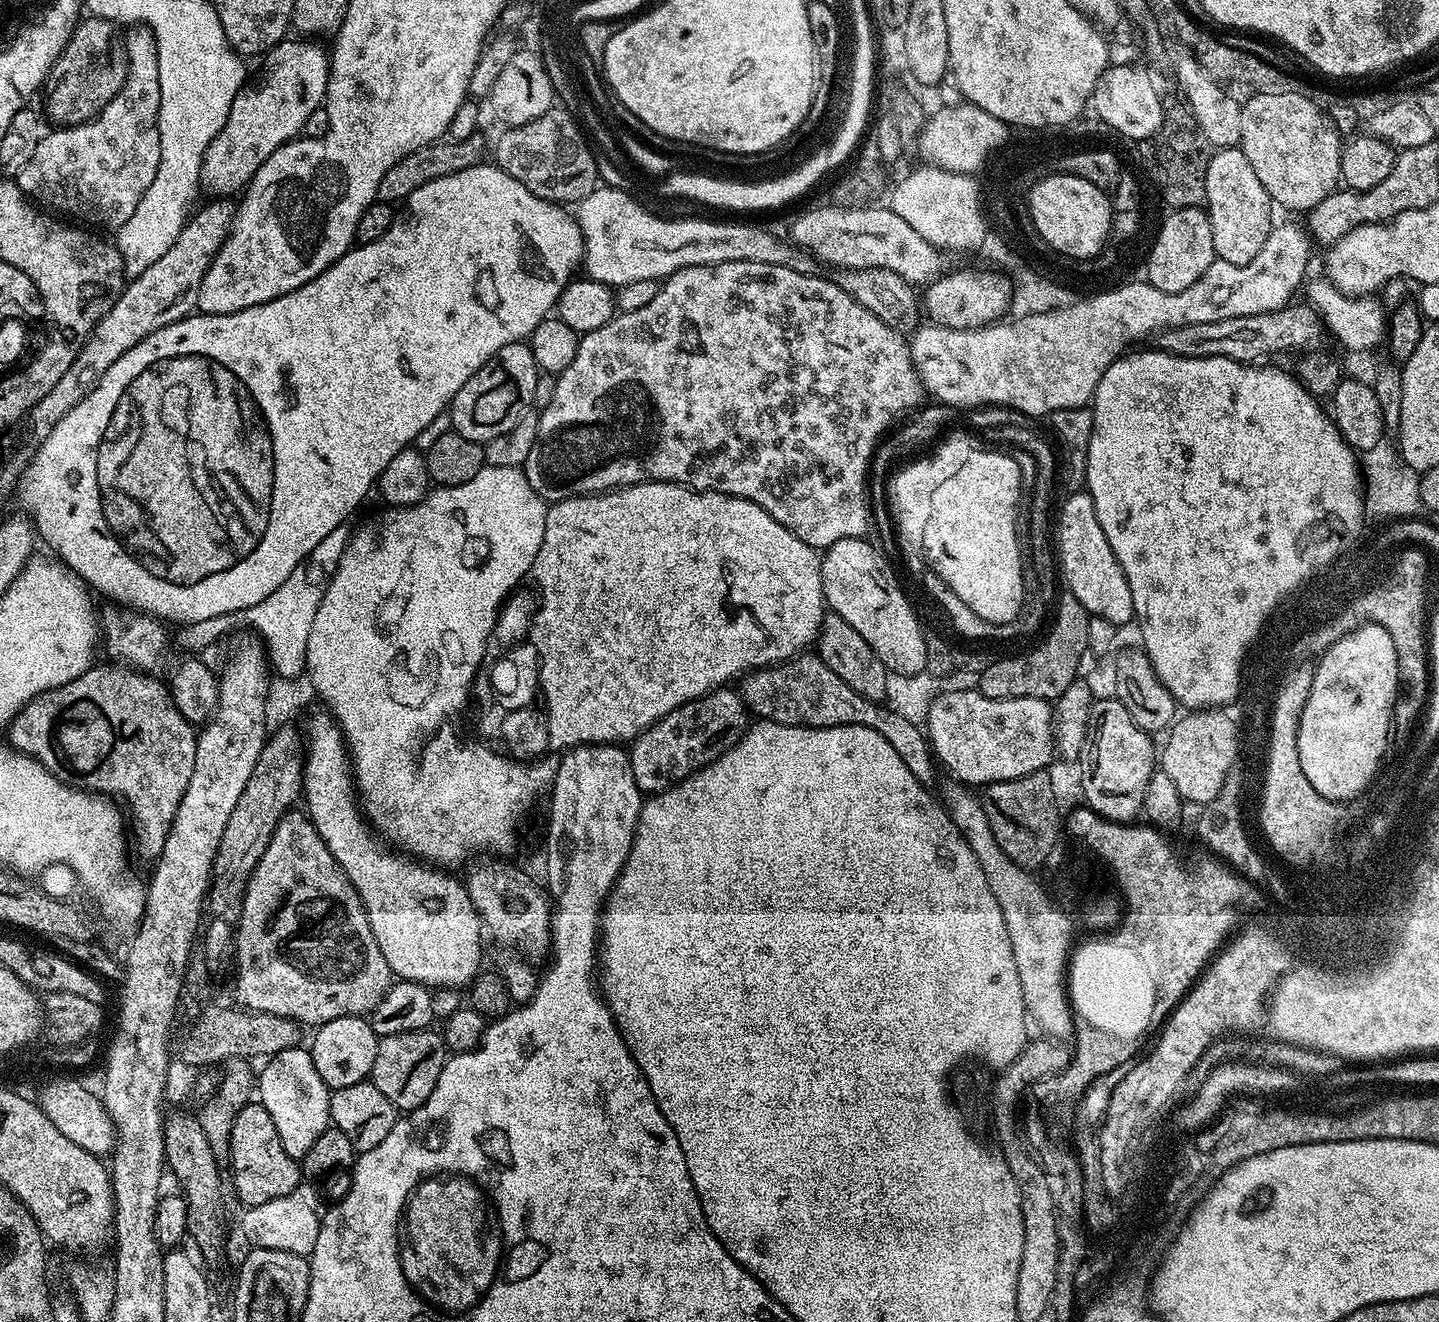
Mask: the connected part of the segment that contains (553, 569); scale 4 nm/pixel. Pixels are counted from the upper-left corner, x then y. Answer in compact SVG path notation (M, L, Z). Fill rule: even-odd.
M649 482L646 484L630 484L627 488L619 490L609 490L601 492L594 496L575 496L569 500L557 500L549 507L546 514L546 534L542 534L542 546L538 546L538 558L534 558L532 563L531 579L536 579L536 584L540 587L540 600L538 596L538 607L535 609L534 615L530 620L530 628L532 626L532 636L530 642L537 648L537 658L539 660L539 691L544 694L543 711L546 713L548 726L548 742L554 749L567 750L569 748L578 748L581 746L591 746L594 744L606 744L609 746L619 745L620 740L631 742L636 739L651 724L657 724L659 720L666 714L670 714L678 706L682 706L686 702L696 700L700 696L706 696L709 692L714 692L725 687L727 680L732 680L735 676L743 677L745 674L751 674L757 670L771 668L778 664L783 664L803 653L805 650L817 643L820 635L820 627L824 621L824 613L826 611L826 601L824 598L824 587L822 586L822 574L820 573L821 557L818 555L817 549L812 548L806 542L802 542L802 538L798 538L790 530L786 530L786 526L782 526L778 522L774 522L774 518L770 518L770 514L766 514L766 510L762 510L762 506L758 506L749 500L743 500L737 496L727 496L721 492L697 492L690 488L685 488L683 484L666 484L663 482Z

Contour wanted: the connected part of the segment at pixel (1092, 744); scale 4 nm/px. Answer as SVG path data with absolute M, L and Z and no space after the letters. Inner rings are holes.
M1115 698L1093 699L1092 720L1095 723L1091 725L1084 753L1078 761L1083 803L1108 820L1135 821L1141 815L1146 786L1154 771L1153 737L1133 722L1130 710Z

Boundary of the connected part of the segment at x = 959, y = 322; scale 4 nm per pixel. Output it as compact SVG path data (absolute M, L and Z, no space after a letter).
M954 272L948 275L937 277L923 289L924 312L931 323L954 330L982 328L997 323L1009 311L1013 285L1008 278L990 272Z

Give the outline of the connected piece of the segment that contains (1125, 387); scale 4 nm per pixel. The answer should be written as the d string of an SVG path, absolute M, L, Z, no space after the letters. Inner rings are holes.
M1151 350L1151 351L1152 351L1152 352L1132 352L1132 351L1129 351L1129 352L1128 352L1128 353L1127 353L1127 354L1125 354L1125 355L1123 355L1123 356L1121 356L1121 357L1120 357L1120 359L1118 359L1118 360L1115 360L1115 361L1114 361L1114 362L1113 362L1113 363L1112 363L1112 364L1111 364L1111 366L1109 366L1109 368L1108 368L1108 369L1106 369L1106 370L1105 370L1105 371L1104 371L1104 373L1103 373L1103 374L1102 374L1102 378L1101 378L1101 379L1100 379L1100 381L1099 381L1099 382L1098 382L1098 386L1097 386L1097 387L1096 387L1096 394L1095 394L1095 396L1093 396L1093 397L1092 397L1092 399L1091 399L1091 401L1090 401L1090 407L1091 407L1091 409L1092 409L1092 437L1091 437L1091 438L1090 438L1090 446L1089 446L1089 447L1088 447L1088 466L1087 466L1087 469L1086 469L1086 491L1087 491L1087 493L1088 493L1088 495L1089 495L1089 496L1091 496L1091 497L1092 497L1092 501L1093 501L1093 502L1094 502L1094 510L1095 510L1095 511L1096 511L1096 513L1097 513L1097 514L1098 514L1098 526L1102 526L1102 534L1106 534L1106 542L1110 542L1110 550L1114 550L1114 558L1118 558L1118 562L1119 562L1119 563L1120 563L1120 565L1121 565L1121 566L1122 566L1122 570L1123 570L1123 571L1124 571L1124 577L1125 577L1125 578L1126 578L1126 582L1127 582L1127 583L1128 583L1128 585L1129 585L1129 586L1130 586L1130 598L1131 598L1131 599L1132 599L1132 601L1133 601L1133 602L1134 602L1134 620L1135 620L1135 623L1136 623L1136 624L1137 624L1137 625L1138 625L1138 624L1139 624L1139 623L1140 623L1140 636L1141 636L1141 638L1142 638L1142 639L1144 639L1144 644L1143 644L1143 643L1142 643L1142 650L1143 650L1143 652L1144 652L1144 653L1146 653L1146 655L1147 655L1147 656L1148 656L1148 657L1149 657L1149 658L1150 658L1150 662L1151 662L1151 663L1152 663L1152 665L1153 665L1153 666L1154 666L1154 670L1155 670L1155 671L1156 671L1156 673L1157 673L1157 674L1158 674L1158 678L1159 678L1159 679L1160 679L1160 681L1161 681L1161 682L1162 682L1162 684L1163 684L1163 685L1164 685L1164 686L1166 686L1166 688L1167 688L1167 689L1168 689L1168 690L1170 690L1170 692L1171 692L1171 694L1172 694L1172 696L1173 696L1173 697L1174 697L1174 699L1176 699L1176 700L1177 700L1177 703L1178 703L1178 704L1179 704L1179 707L1180 707L1180 708L1182 708L1182 707L1183 707L1183 706L1184 706L1184 705L1186 705L1186 704L1217 704L1217 702L1220 702L1220 701L1221 701L1221 700L1223 700L1223 699L1225 699L1225 698L1227 698L1227 696L1228 696L1228 695L1232 695L1232 692L1233 692L1233 690L1234 690L1234 666L1235 666L1235 665L1236 665L1236 664L1240 664L1240 652L1241 652L1241 650L1243 650L1243 649L1244 649L1244 648L1245 648L1245 647L1246 647L1246 646L1247 646L1247 645L1248 645L1248 639L1250 639L1250 633L1251 633L1251 632L1256 632L1256 628L1257 628L1257 626L1258 626L1258 625L1259 625L1259 623L1260 623L1260 622L1261 622L1261 620L1262 620L1262 615L1263 615L1263 611L1264 611L1264 609L1266 609L1266 608L1267 608L1267 607L1269 607L1269 606L1270 606L1270 605L1272 605L1272 604L1273 604L1273 603L1274 603L1274 598L1275 598L1275 596L1276 596L1276 590L1277 590L1277 589L1279 589L1279 588L1282 588L1282 587L1284 587L1284 585L1285 585L1285 584L1287 584L1287 583L1288 583L1288 582L1289 582L1289 581L1291 581L1291 580L1292 580L1292 579L1293 579L1293 577L1295 577L1295 576L1296 576L1296 573L1297 573L1297 571L1298 571L1298 567L1299 567L1299 565L1297 565L1297 564L1298 564L1298 560L1302 560L1302 559L1304 559L1304 558L1305 558L1305 557L1306 557L1306 556L1307 556L1307 554L1308 554L1308 528L1310 528L1310 527L1312 527L1312 526L1313 526L1313 525L1314 525L1314 524L1320 524L1320 523L1322 523L1322 522L1323 522L1323 520L1324 520L1324 519L1326 519L1326 518L1327 518L1327 516L1328 516L1328 511L1330 511L1330 510L1331 510L1331 508L1332 508L1332 500L1331 500L1331 498L1330 498L1330 497L1328 497L1328 495L1330 495L1330 494L1331 494L1331 492L1332 492L1332 488L1337 488L1337 490L1338 490L1338 491L1340 491L1340 492L1345 492L1345 494L1346 494L1346 495L1348 495L1348 496L1352 496L1352 495L1354 495L1354 494L1355 494L1355 492L1356 492L1356 487L1358 487L1358 486L1359 486L1359 484L1360 484L1360 468L1359 468L1359 466L1358 466L1358 465L1356 465L1356 459L1358 459L1358 456L1357 456L1357 453L1356 453L1356 452L1355 452L1355 451L1354 451L1354 450L1353 450L1353 449L1352 449L1352 448L1351 448L1351 446L1350 446L1350 445L1349 445L1349 444L1348 444L1348 443L1347 443L1347 442L1346 442L1346 441L1345 441L1345 440L1344 440L1344 439L1343 439L1343 438L1342 438L1342 434L1341 434L1341 433L1340 433L1340 431L1339 431L1339 430L1337 430L1337 428L1336 428L1336 421L1335 421L1335 420L1333 420L1333 419L1332 419L1332 417L1331 417L1331 415L1329 415L1329 413L1328 413L1328 412L1327 412L1327 411L1325 411L1325 409L1324 409L1324 412L1323 412L1323 410L1322 410L1322 409L1320 409L1320 404L1319 404L1319 402L1318 402L1318 401L1316 401L1316 400L1315 400L1315 398L1316 398L1316 399L1317 399L1317 397L1316 397L1316 396L1315 396L1315 395L1312 395L1312 396L1313 396L1313 397L1312 397L1312 396L1310 396L1310 395L1309 395L1309 394L1308 394L1308 392L1309 392L1309 389L1308 389L1308 388L1307 388L1307 387L1305 387L1305 388L1306 388L1306 389L1304 389L1304 388L1303 388L1303 386L1302 386L1302 385L1300 385L1300 384L1298 384L1298 383L1297 383L1297 382L1296 382L1296 381L1295 381L1295 380L1294 380L1294 379L1293 379L1293 378L1292 378L1292 377L1290 377L1290 376L1287 376L1287 374L1286 374L1286 373L1284 373L1284 372L1282 372L1282 371L1281 371L1281 370L1280 370L1280 369L1278 369L1278 368L1260 368L1260 367L1264 367L1264 366L1257 366L1257 365L1256 365L1256 364L1255 364L1255 363L1252 363L1252 362L1241 362L1241 361L1238 361L1238 360L1231 360L1231 359L1230 359L1230 358L1222 358L1222 357L1221 357L1221 356L1215 356L1215 357L1214 357L1214 358L1182 358L1182 357L1181 357L1181 356L1175 356L1175 355L1174 355L1174 354L1170 354L1170 353L1169 353L1169 352L1162 352L1162 351L1159 351L1159 350Z

